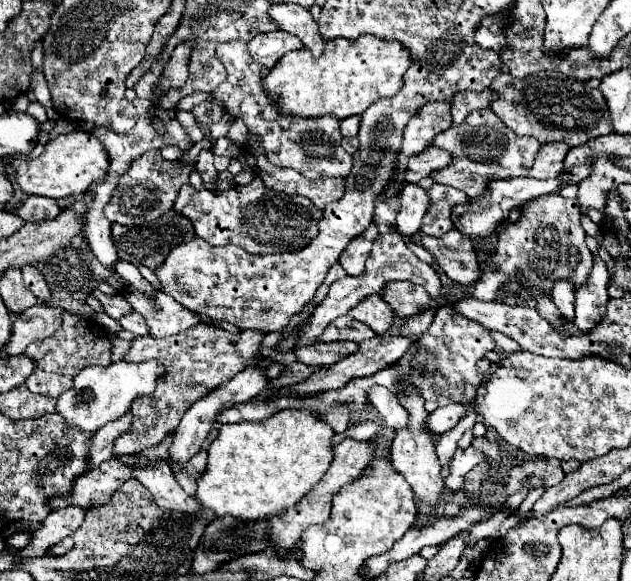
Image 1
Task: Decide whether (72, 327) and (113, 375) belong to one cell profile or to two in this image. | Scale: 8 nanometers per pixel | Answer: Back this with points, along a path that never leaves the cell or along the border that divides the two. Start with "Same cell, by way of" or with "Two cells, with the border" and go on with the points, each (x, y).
Two cells, with the border (57, 398), (59, 398), (63, 393), (65, 393), (65, 391), (71, 389), (75, 377), (85, 367), (91, 365), (109, 366), (112, 362)

